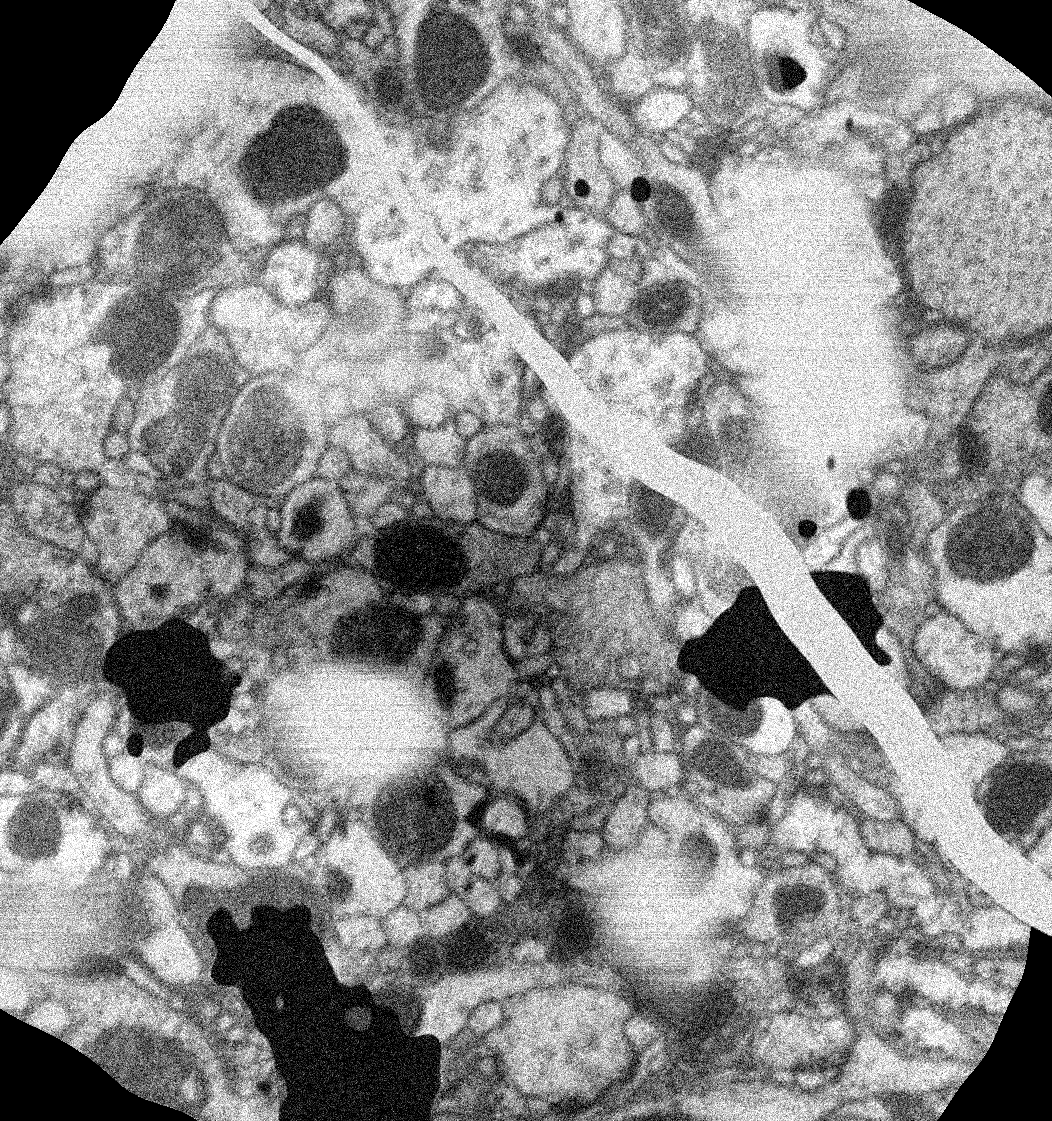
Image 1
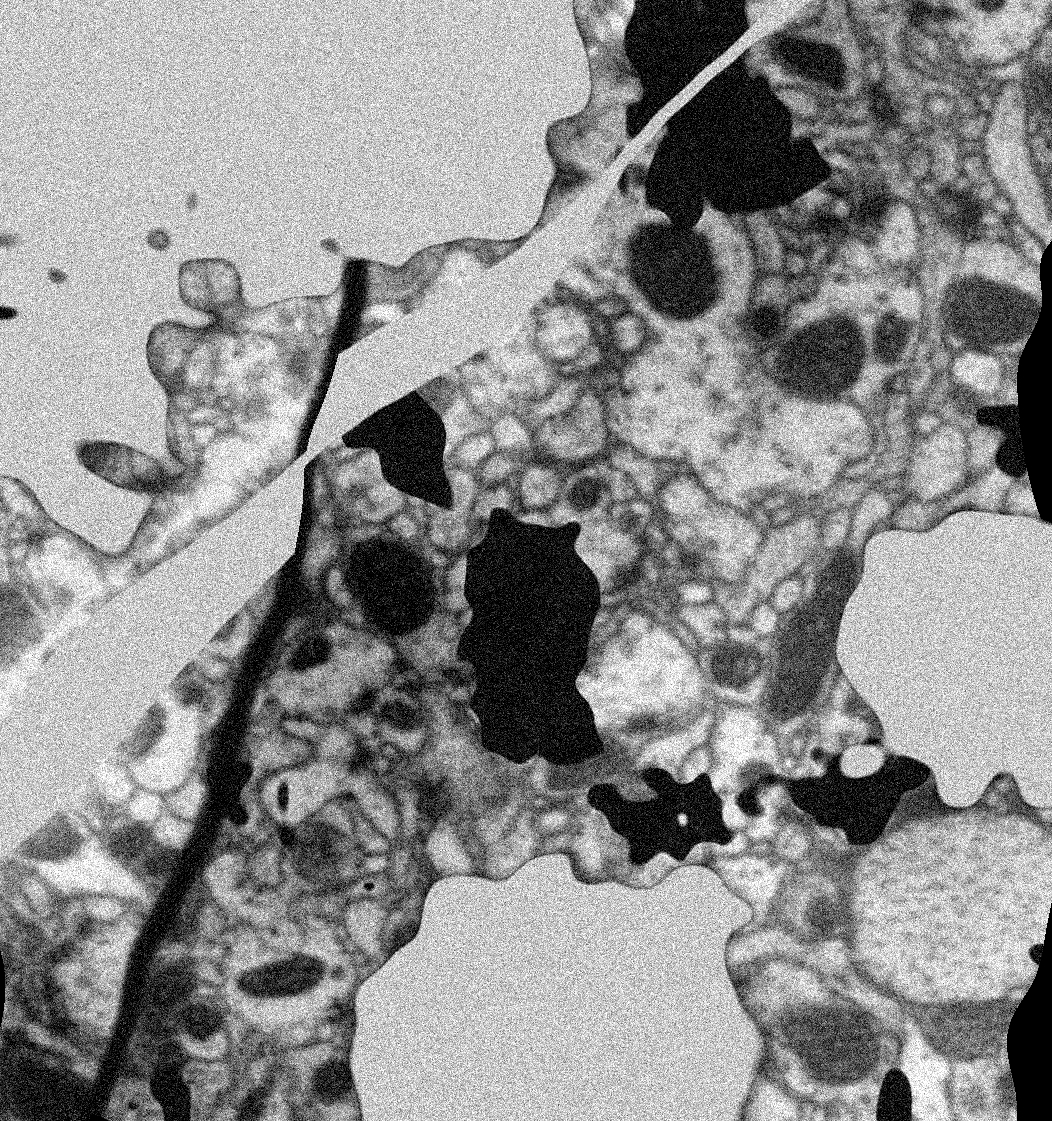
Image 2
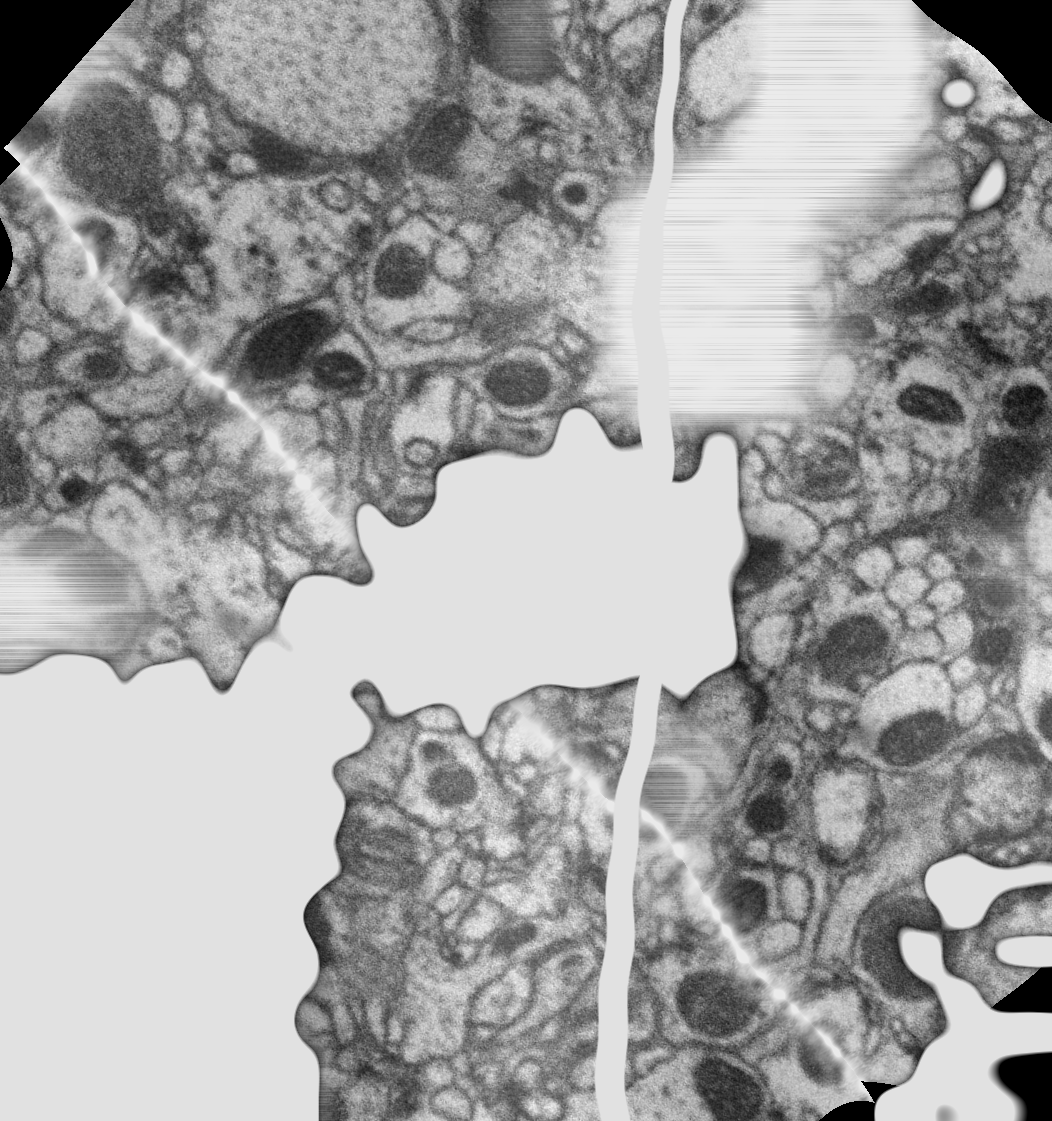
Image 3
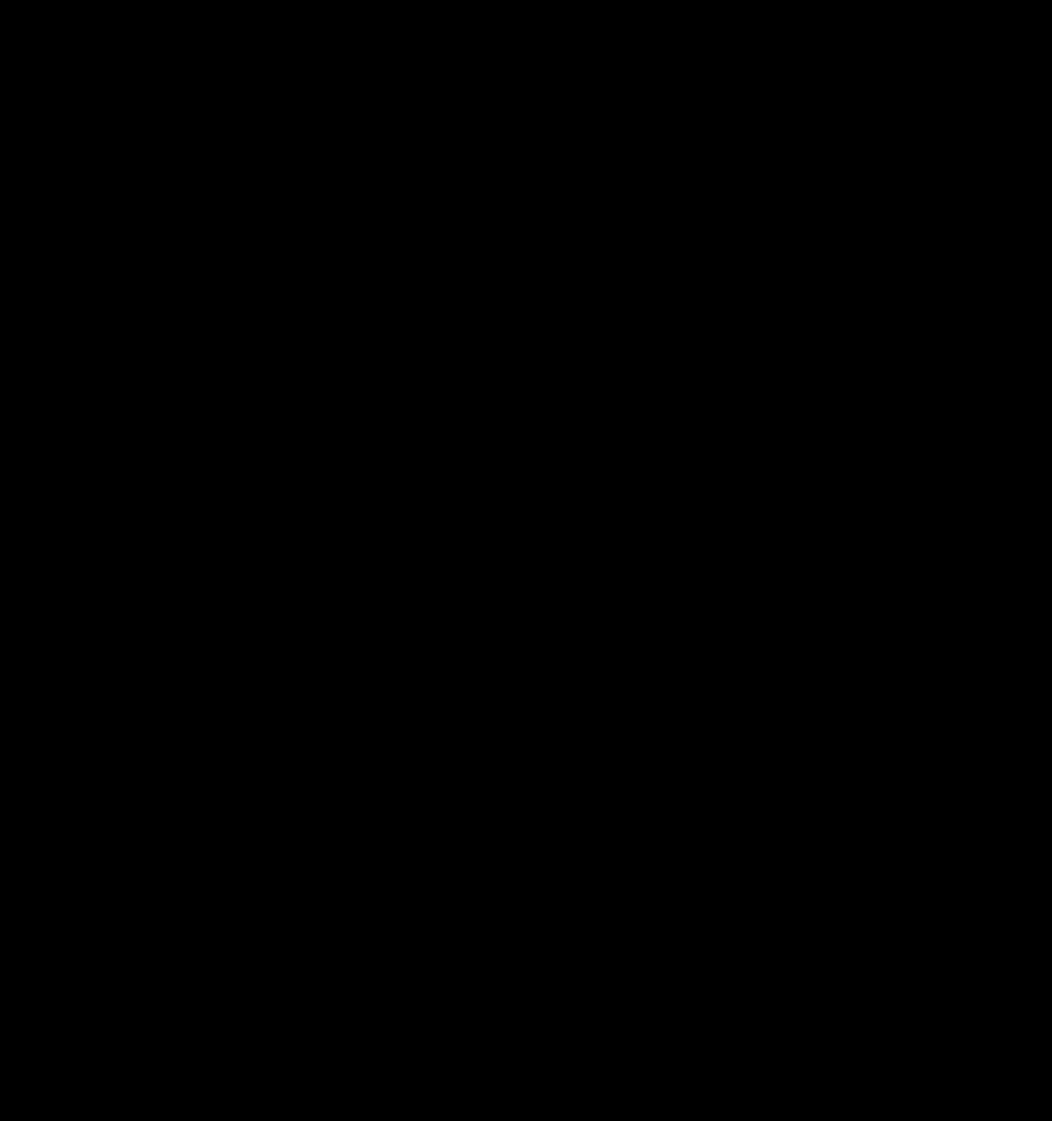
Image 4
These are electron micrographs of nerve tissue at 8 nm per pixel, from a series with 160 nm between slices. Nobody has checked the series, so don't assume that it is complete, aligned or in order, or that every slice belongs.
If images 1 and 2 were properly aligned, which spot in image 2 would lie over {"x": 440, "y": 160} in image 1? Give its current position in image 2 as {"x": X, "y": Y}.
{"x": 739, "y": 395}

